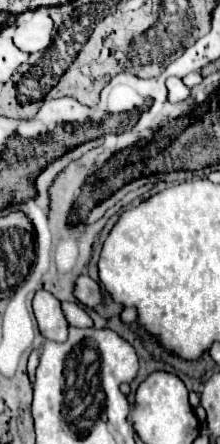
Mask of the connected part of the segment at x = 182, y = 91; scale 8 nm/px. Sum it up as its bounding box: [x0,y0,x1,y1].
[167,78,191,102]

